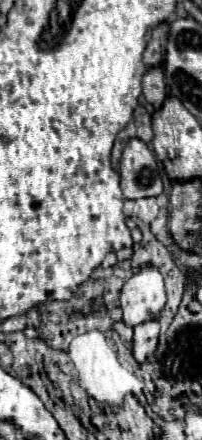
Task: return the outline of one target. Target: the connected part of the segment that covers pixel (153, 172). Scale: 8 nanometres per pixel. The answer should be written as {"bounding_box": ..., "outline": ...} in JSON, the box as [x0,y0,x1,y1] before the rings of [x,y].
{"bounding_box":[119,139,163,199],"outline":[[[131,139],[125,145],[119,163],[119,175],[125,199],[157,197],[163,191],[157,159],[141,139]]]}

